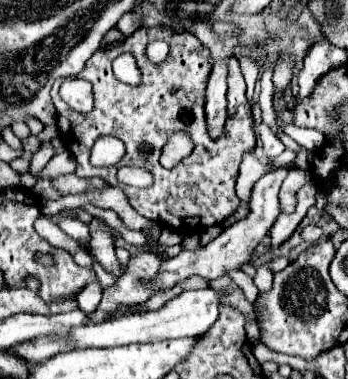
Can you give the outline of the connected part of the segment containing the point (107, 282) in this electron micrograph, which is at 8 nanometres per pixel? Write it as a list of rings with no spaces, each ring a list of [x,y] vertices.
[[[93,257],[93,270],[95,271],[98,281],[103,288],[109,287],[110,285],[114,285],[116,281],[118,281],[118,277],[114,277],[112,273],[108,273]]]

